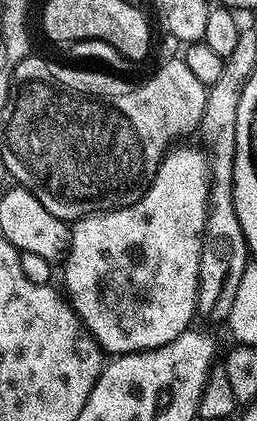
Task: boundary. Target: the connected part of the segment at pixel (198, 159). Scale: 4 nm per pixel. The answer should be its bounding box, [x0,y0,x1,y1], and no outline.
[63,147,209,355]

